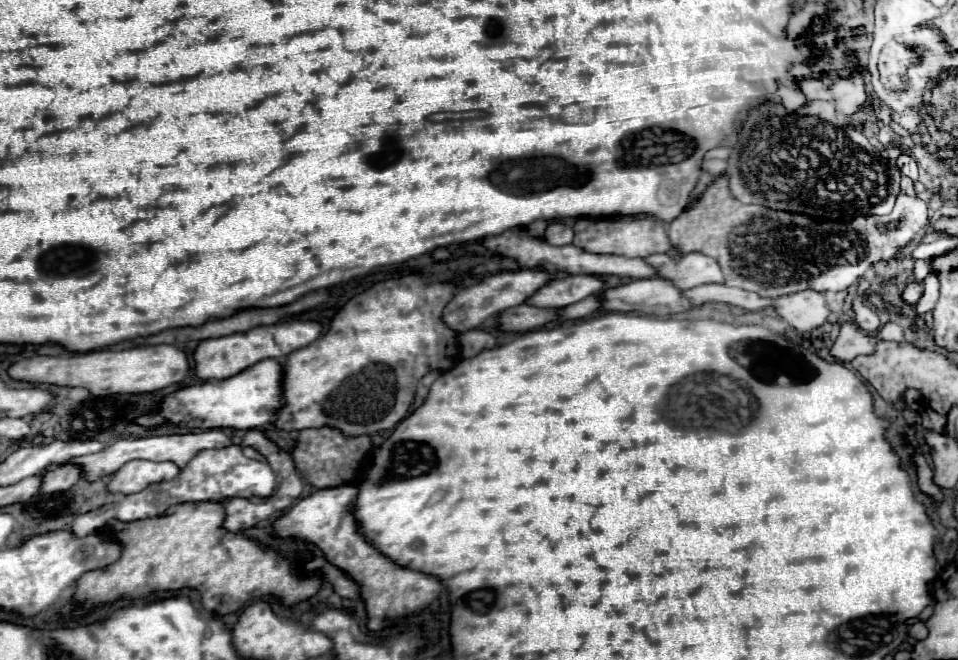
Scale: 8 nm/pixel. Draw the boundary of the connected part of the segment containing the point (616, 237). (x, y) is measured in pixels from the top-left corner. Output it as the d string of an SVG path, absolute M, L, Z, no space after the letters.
M579 218L573 224L575 240L573 246L583 246L583 250L591 250L591 254L623 254L627 258L645 258L651 254L671 252L671 242L663 224L657 218Z

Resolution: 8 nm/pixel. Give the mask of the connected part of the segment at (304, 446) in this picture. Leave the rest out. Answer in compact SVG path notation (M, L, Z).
M319 428L319 430L301 430L297 446L293 450L293 460L301 476L313 484L315 488L333 488L333 486L343 486L351 484L357 474L361 462L367 458L371 452L371 438L369 436L343 436L335 428Z

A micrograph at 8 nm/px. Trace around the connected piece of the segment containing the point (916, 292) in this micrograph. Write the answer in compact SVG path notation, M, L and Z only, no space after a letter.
M911 282L911 284L905 286L905 290L901 294L901 300L909 306L915 306L921 296L923 296L923 282Z

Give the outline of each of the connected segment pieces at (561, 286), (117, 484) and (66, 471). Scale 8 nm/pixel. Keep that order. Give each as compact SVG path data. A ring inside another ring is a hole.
M561 276L547 282L543 290L531 294L531 298L527 298L525 304L539 308L563 308L581 302L583 298L597 294L603 288L605 284L593 276Z
M133 460L127 462L119 472L113 474L107 484L109 494L135 494L145 490L151 484L167 482L179 474L179 468L171 462L149 462L149 460Z
M55 466L43 474L43 486L39 486L39 494L55 494L65 492L81 478L79 466Z

